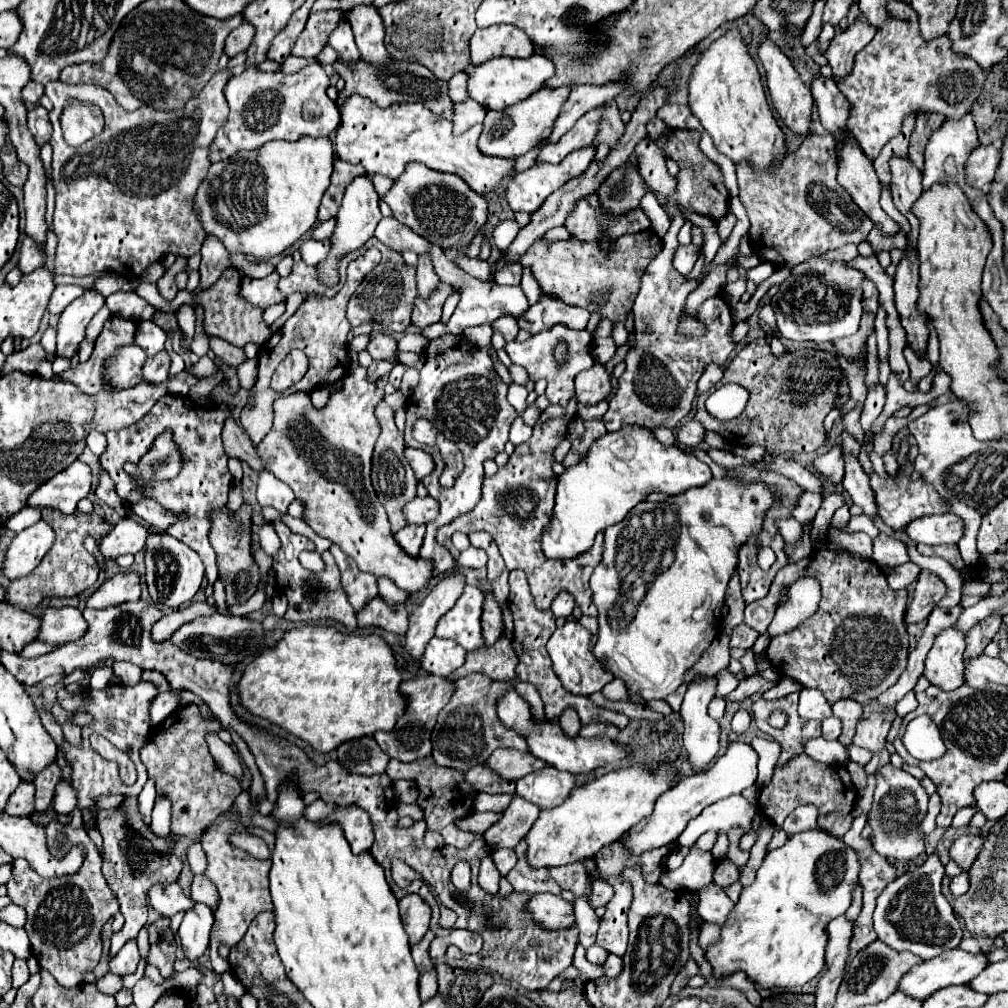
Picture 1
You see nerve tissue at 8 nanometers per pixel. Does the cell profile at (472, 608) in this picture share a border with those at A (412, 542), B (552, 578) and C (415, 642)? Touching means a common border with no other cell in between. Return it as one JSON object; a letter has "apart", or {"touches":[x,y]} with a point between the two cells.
{"A":"apart","B":"apart","C":{"touches":[448,610]}}

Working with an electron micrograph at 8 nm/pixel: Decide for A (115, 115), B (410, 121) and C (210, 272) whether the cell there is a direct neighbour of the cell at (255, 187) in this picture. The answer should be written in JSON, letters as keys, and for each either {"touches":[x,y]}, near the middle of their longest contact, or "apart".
{"A":{"touches":[193,201]},"B":{"touches":[333,151]},"C":{"touches":[220,241]}}

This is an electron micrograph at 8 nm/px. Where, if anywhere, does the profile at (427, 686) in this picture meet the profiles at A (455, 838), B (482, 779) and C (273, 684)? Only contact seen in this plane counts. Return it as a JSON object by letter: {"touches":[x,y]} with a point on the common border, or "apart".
{"A":{"touches":[409,761]},"B":"apart","C":{"touches":[400,716]}}

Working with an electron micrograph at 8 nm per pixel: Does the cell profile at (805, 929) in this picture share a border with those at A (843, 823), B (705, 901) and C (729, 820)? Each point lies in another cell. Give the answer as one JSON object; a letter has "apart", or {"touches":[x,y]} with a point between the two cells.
{"A":{"touches":[830,833]},"B":{"touches":[728,914]},"C":"apart"}

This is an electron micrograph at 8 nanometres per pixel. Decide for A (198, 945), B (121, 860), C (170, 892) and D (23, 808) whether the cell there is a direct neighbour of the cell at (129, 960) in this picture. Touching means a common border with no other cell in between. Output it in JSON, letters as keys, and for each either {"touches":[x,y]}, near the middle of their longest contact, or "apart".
{"A":"apart","B":{"touches":[122,947]},"C":"apart","D":"apart"}

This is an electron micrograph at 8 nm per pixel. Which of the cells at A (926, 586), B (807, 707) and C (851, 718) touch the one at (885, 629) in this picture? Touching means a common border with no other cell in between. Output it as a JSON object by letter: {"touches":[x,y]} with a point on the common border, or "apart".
{"A":{"touches":[904,614]},"B":{"touches":[820,691]},"C":{"touches":[849,698]}}

